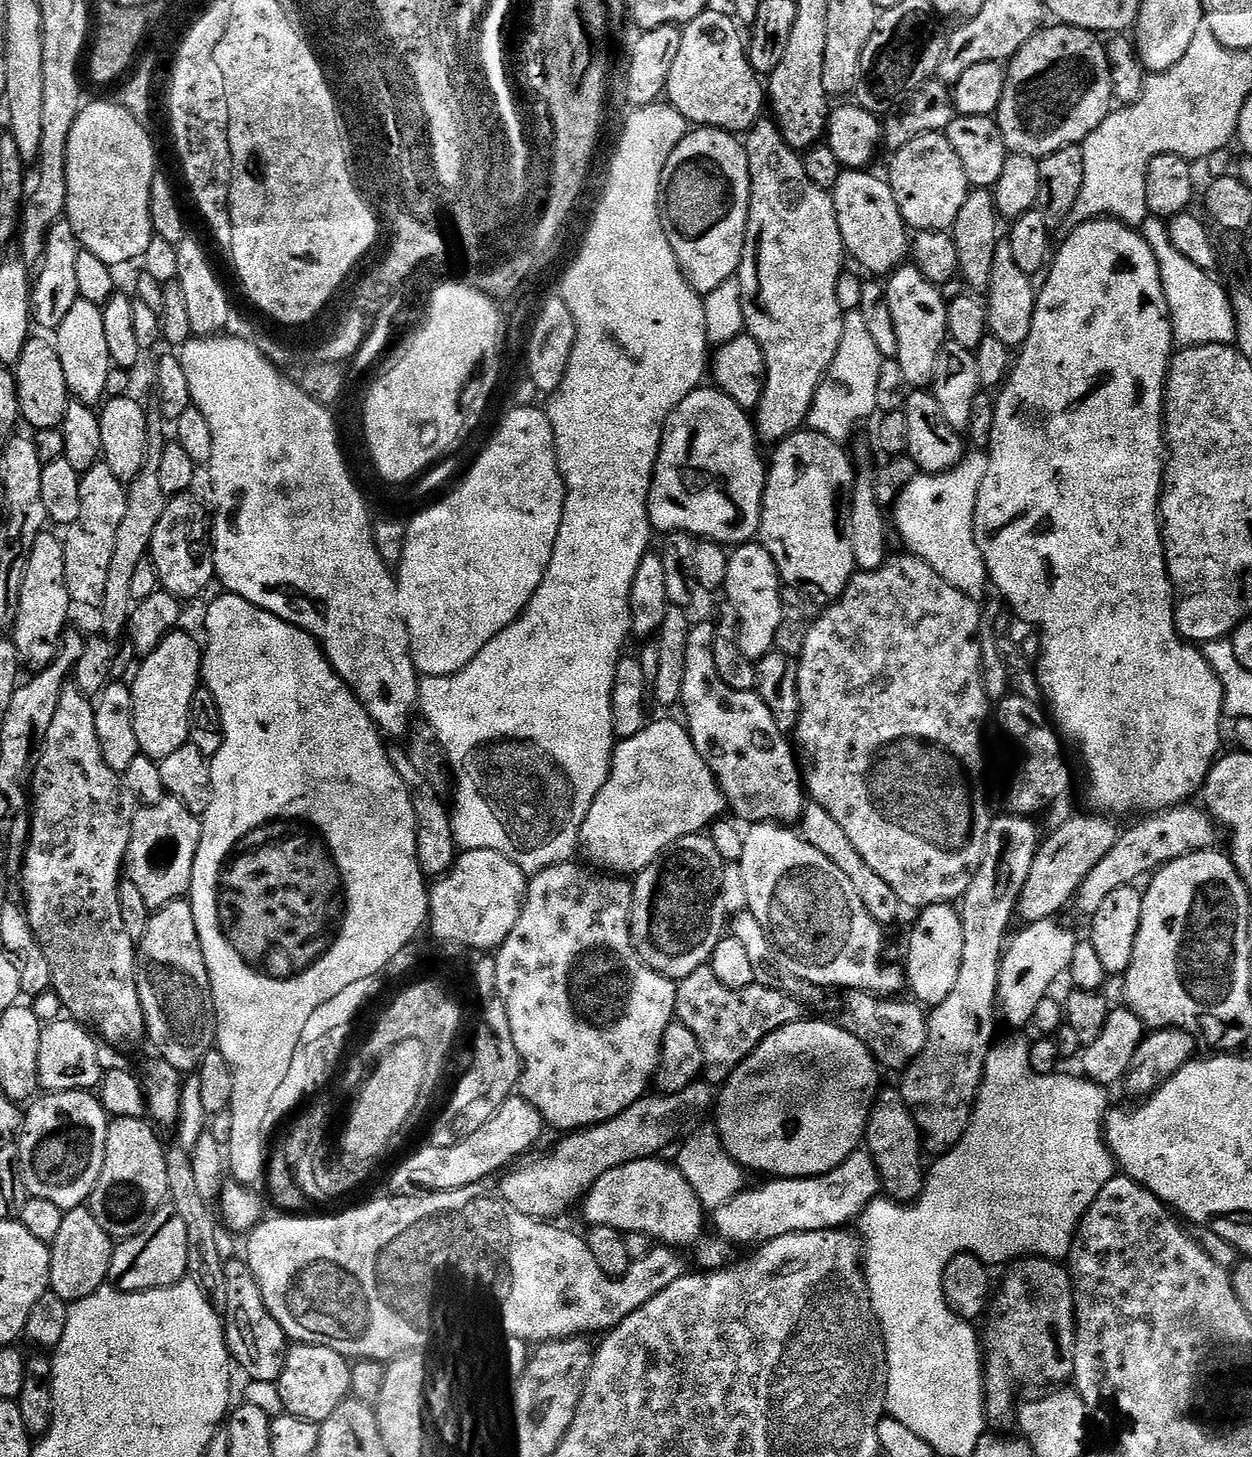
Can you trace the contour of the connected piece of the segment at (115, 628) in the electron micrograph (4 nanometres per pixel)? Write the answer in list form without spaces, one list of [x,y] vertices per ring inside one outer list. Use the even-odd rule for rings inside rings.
[[[152,408],[147,411],[147,448],[146,456],[143,458],[142,469],[128,484],[126,515],[122,518],[121,525],[118,526],[117,537],[114,542],[114,553],[110,560],[109,581],[106,582],[106,591],[103,594],[103,602],[98,610],[101,631],[103,635],[111,640],[118,640],[127,631],[131,611],[134,607],[132,599],[131,581],[135,575],[135,568],[138,563],[147,559],[153,540],[154,529],[158,524],[168,497],[162,486],[159,485],[159,464],[162,462],[162,453],[168,443],[164,437],[164,427],[166,421],[159,412],[159,409]]]

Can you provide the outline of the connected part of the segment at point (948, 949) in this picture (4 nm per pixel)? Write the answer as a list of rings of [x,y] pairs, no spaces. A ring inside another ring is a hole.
[[[931,904],[929,908],[919,909],[916,925],[908,936],[908,961],[903,961],[902,967],[906,977],[906,988],[921,1005],[935,1006],[946,1002],[950,990],[958,982],[958,970],[962,967],[962,948],[966,941],[962,936],[962,918],[952,904]]]

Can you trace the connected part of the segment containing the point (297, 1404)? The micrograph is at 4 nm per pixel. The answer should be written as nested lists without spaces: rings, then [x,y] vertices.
[[[293,1343],[286,1354],[278,1381],[284,1412],[319,1426],[323,1420],[330,1418],[330,1414],[334,1414],[334,1410],[338,1410],[338,1406],[342,1406],[344,1400],[349,1399],[351,1373],[349,1357],[326,1346]]]

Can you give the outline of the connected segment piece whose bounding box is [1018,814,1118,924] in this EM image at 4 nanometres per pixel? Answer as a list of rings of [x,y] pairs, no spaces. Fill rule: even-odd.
[[[1077,814],[1066,822],[1066,826],[1053,828],[1041,839],[1040,849],[1036,852],[1034,866],[1030,866],[1030,878],[1020,895],[1018,916],[1024,924],[1033,924],[1059,917],[1064,907],[1071,905],[1076,891],[1086,882],[1086,874],[1110,854],[1116,845],[1118,828],[1104,814]]]

